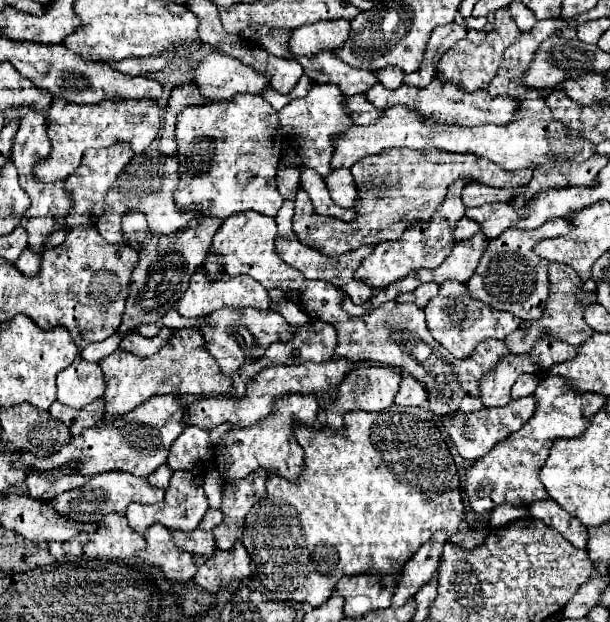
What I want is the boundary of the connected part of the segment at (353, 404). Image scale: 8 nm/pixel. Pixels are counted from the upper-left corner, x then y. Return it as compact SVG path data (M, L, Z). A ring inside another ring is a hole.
M357 366L357 368L353 368L335 390L335 400L327 408L327 426L339 430L343 426L341 416L349 410L377 412L377 410L389 408L393 404L397 390L399 390L401 378L403 376L395 368L389 368L389 366Z

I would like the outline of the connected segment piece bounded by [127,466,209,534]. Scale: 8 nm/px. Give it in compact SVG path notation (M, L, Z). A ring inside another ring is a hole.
M195 466L191 470L181 470L181 472L173 472L169 488L165 492L165 500L161 500L159 504L129 504L127 506L127 520L129 526L137 532L137 534L145 534L145 530L153 524L153 522L161 522L163 526L167 526L169 530L181 530L181 532L189 532L195 530L197 524L201 522L203 514L207 512L209 504L205 502L205 494L201 490L201 482L205 478L205 468L203 466Z

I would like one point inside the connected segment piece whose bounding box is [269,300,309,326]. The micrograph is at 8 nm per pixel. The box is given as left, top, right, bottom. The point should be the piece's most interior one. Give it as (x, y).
(291, 313)

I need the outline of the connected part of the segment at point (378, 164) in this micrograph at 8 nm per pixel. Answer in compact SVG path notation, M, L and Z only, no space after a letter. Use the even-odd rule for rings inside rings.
M389 148L379 156L369 156L351 168L357 182L357 198L373 198L371 202L357 202L353 206L357 218L351 222L341 222L333 218L317 218L317 214L295 214L293 232L301 244L319 250L325 256L339 256L343 252L355 250L363 244L379 244L385 240L397 240L403 232L421 220L429 220L439 204L445 200L447 188L459 180L487 182L495 188L515 188L519 182L527 186L531 180L531 170L521 170L521 174L509 174L485 158L477 158L471 152L455 154L443 150L411 150L411 148ZM387 188L387 190L385 190ZM381 190L381 198L377 198Z

